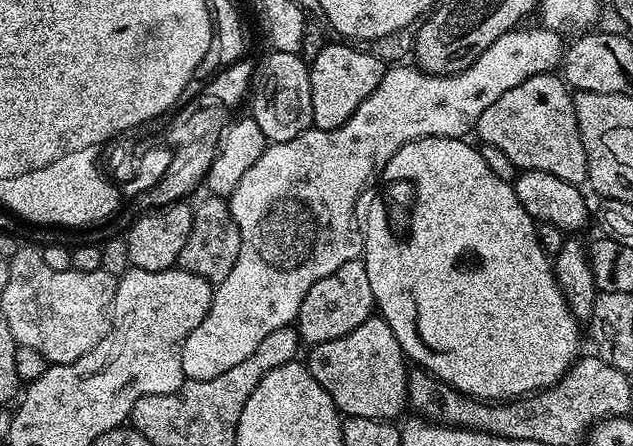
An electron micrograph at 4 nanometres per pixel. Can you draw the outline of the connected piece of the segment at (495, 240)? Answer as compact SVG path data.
M428 135L406 143L404 147L397 149L397 153L393 153L393 157L385 165L381 181L391 181L389 177L425 177L425 187L381 187L381 197L387 202L387 215L372 217L372 227L368 226L365 231L361 258L369 273L369 285L373 289L378 314L387 322L389 329L393 329L404 356L412 364L423 365L427 359L428 347L429 350L436 351L439 355L448 355L451 359L431 359L425 364L426 370L442 380L446 386L454 387L460 395L469 395L480 401L514 401L524 395L553 387L563 378L563 374L581 355L581 323L569 309L567 299L555 279L552 260L543 252L539 243L536 220L521 205L514 186L508 180L497 177L493 169L485 165L482 150L478 146L470 147L467 141L463 137L443 139L439 135Z

